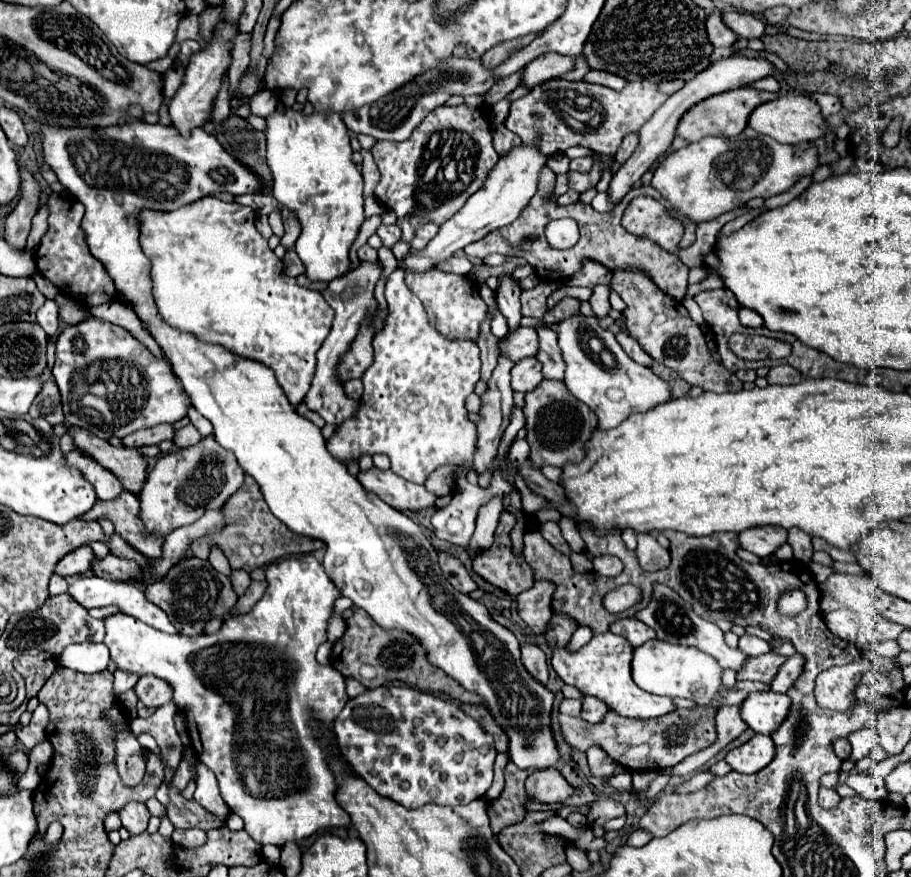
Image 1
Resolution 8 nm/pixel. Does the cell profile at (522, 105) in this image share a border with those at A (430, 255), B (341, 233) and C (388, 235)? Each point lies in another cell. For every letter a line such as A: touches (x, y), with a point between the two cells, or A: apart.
A: touches (534, 148)
B: apart
C: apart

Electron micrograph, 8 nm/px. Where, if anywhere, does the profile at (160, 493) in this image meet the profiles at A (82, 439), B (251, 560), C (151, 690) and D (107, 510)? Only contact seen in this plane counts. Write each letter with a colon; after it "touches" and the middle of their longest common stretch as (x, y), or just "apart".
A: touches (143, 483)
B: touches (234, 490)
C: apart
D: touches (142, 524)

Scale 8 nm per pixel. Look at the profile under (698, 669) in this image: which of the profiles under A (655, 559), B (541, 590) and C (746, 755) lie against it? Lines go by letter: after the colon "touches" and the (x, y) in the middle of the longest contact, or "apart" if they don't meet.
A: apart
B: apart
C: apart

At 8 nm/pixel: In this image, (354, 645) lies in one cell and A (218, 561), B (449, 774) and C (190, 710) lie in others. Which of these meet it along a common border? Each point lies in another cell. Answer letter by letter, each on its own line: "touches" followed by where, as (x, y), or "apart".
A: apart
B: touches (417, 688)
C: touches (337, 670)

